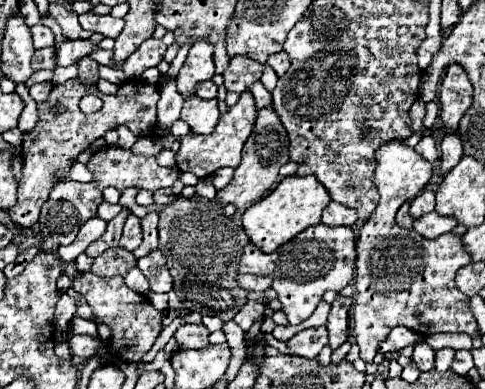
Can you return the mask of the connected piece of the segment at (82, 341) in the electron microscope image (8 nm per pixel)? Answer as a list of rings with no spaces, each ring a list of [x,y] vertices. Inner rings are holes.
[[[76,334],[76,336],[70,336],[68,346],[70,346],[70,350],[72,350],[74,356],[78,356],[78,358],[82,358],[82,360],[88,360],[88,358],[92,358],[92,356],[98,354],[100,342],[98,342],[98,338],[94,338],[94,336]]]

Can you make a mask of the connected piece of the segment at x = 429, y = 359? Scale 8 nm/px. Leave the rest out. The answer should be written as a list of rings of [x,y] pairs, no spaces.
[[[420,342],[418,346],[414,346],[412,360],[418,364],[420,372],[428,372],[434,368],[434,350],[426,342]]]

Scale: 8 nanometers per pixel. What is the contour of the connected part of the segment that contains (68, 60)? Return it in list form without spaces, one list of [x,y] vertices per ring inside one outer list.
[[[66,40],[62,44],[56,44],[56,64],[58,66],[70,66],[86,58],[90,52],[98,50],[98,44],[92,44],[90,40]]]

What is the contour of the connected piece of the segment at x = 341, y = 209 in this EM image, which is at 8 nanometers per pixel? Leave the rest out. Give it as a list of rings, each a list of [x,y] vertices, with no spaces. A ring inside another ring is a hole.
[[[330,202],[322,212],[322,222],[328,226],[354,226],[356,220],[358,216],[354,210],[346,206],[338,206],[336,202]]]

